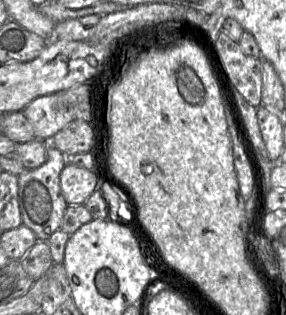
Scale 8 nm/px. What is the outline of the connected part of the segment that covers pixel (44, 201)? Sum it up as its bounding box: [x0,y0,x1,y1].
[18,144,73,241]

